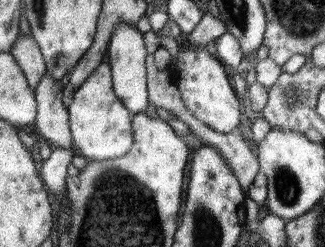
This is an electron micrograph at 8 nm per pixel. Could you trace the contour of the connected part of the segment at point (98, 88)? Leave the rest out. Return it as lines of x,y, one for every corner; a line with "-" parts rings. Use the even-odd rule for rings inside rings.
109,63
99,64
95,72
75,90
72,103
68,107
74,151
88,161
120,158
133,147
133,115
113,92
111,69

